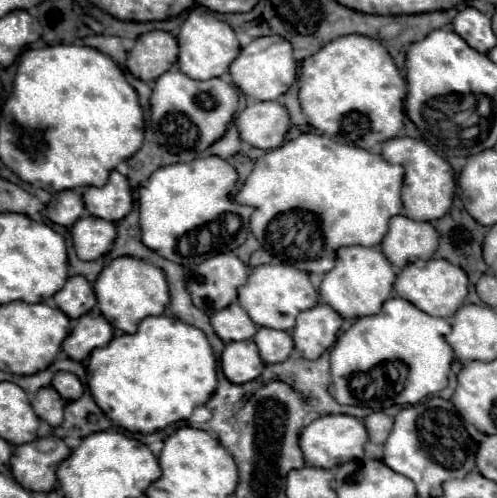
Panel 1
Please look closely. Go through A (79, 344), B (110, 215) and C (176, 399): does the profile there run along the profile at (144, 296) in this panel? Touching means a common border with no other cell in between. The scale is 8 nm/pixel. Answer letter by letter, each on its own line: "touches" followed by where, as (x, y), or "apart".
A: touches (106, 319)
B: apart
C: touches (138, 324)

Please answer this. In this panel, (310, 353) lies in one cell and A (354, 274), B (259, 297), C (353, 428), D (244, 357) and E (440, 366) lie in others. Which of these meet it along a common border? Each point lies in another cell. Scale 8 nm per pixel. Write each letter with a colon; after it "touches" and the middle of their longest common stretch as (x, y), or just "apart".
A: touches (333, 309)
B: touches (300, 312)
C: apart
D: apart
E: touches (336, 340)

